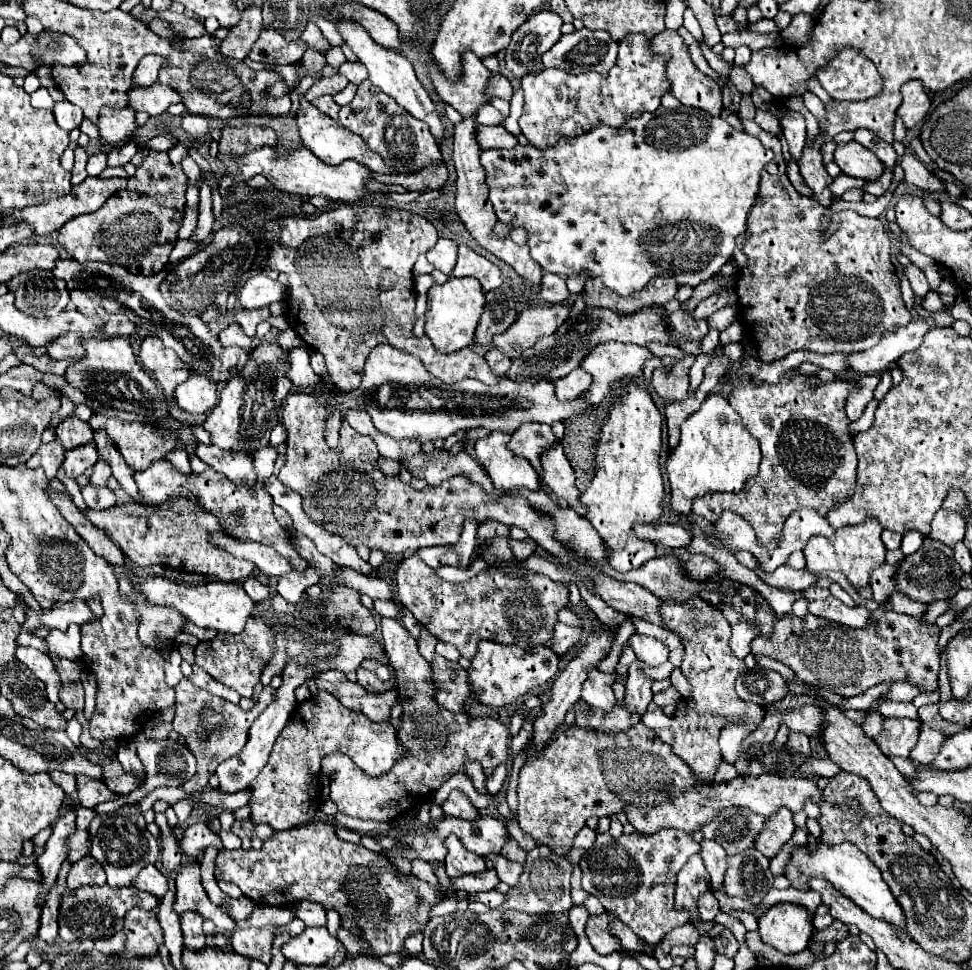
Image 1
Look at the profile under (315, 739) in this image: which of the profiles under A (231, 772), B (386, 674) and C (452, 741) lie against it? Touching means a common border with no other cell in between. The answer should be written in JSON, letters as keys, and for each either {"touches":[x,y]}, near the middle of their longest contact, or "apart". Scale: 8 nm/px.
{"A":{"touches":[272,746]},"B":"apart","C":{"touches":[393,763]}}

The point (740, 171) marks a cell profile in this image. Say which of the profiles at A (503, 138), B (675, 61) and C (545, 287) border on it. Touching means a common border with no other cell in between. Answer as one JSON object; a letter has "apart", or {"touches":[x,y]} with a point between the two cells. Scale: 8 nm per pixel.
{"A":{"touches":[499,147]},"B":{"touches":[701,108]},"C":{"touches":[554,273]}}

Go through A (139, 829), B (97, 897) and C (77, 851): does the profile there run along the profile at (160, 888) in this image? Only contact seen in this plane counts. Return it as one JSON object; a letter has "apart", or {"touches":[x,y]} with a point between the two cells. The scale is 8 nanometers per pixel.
{"A":{"touches":[139,872]},"B":{"touches":[146,891]},"C":"apart"}

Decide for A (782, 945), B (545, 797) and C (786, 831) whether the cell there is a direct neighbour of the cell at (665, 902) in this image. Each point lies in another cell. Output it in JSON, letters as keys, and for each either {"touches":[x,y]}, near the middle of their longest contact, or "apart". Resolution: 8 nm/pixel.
{"A":"apart","B":{"touches":[662,828]},"C":"apart"}

